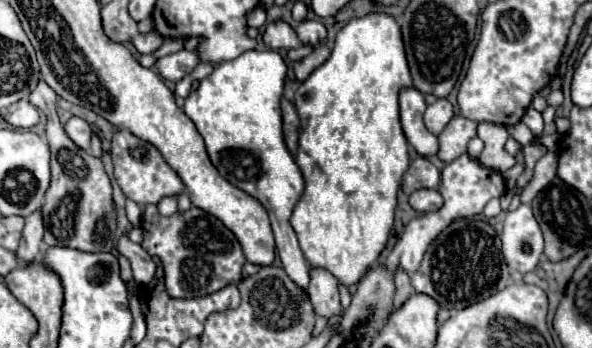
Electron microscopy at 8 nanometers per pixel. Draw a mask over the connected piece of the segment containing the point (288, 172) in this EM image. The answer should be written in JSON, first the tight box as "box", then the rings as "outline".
{"box":[184,50,308,288],"outline":[[[248,50],[234,60],[220,62],[214,72],[198,82],[184,102],[186,116],[204,138],[216,170],[236,188],[258,198],[270,214],[278,256],[288,276],[308,288],[308,262],[290,226],[292,210],[304,192],[304,180],[282,138],[280,98],[284,92],[286,62],[274,50]]]}

